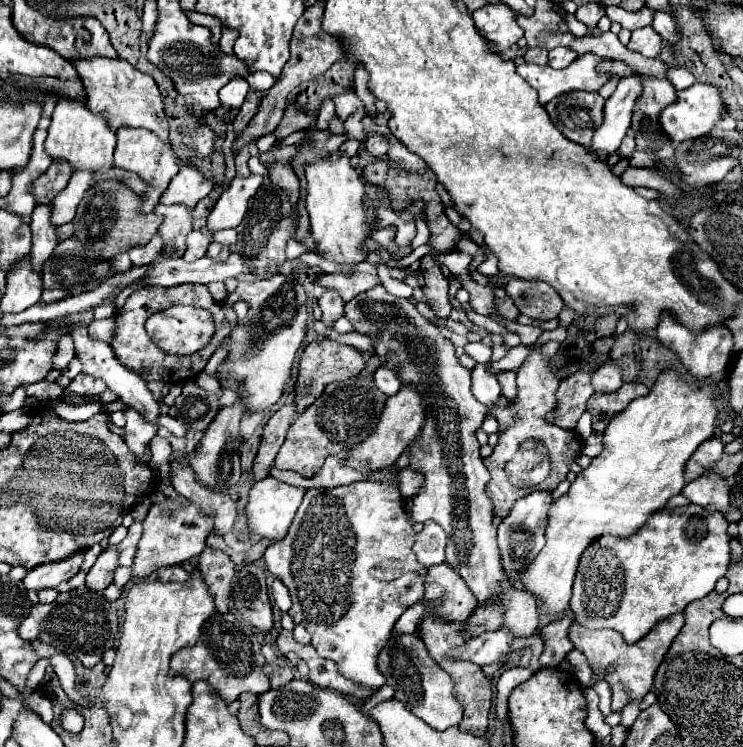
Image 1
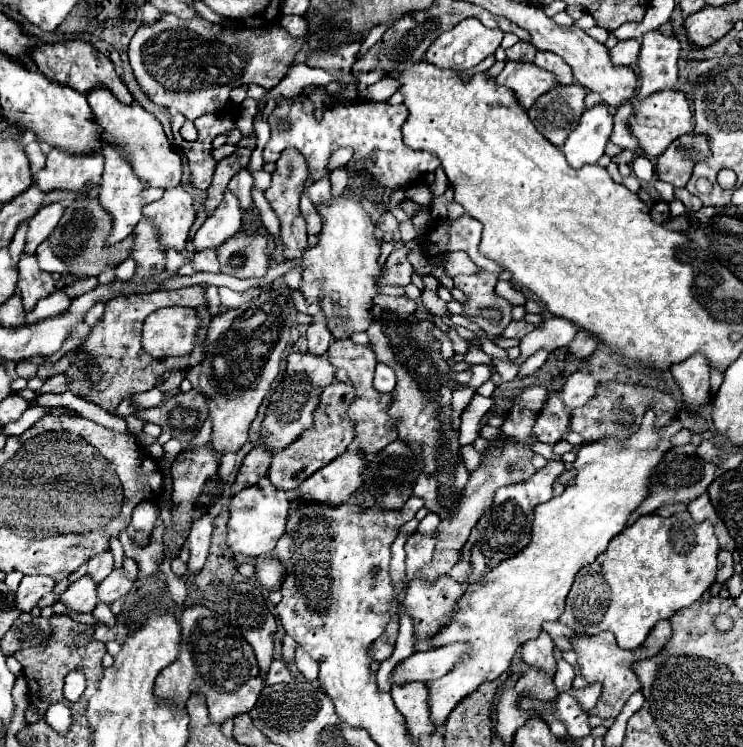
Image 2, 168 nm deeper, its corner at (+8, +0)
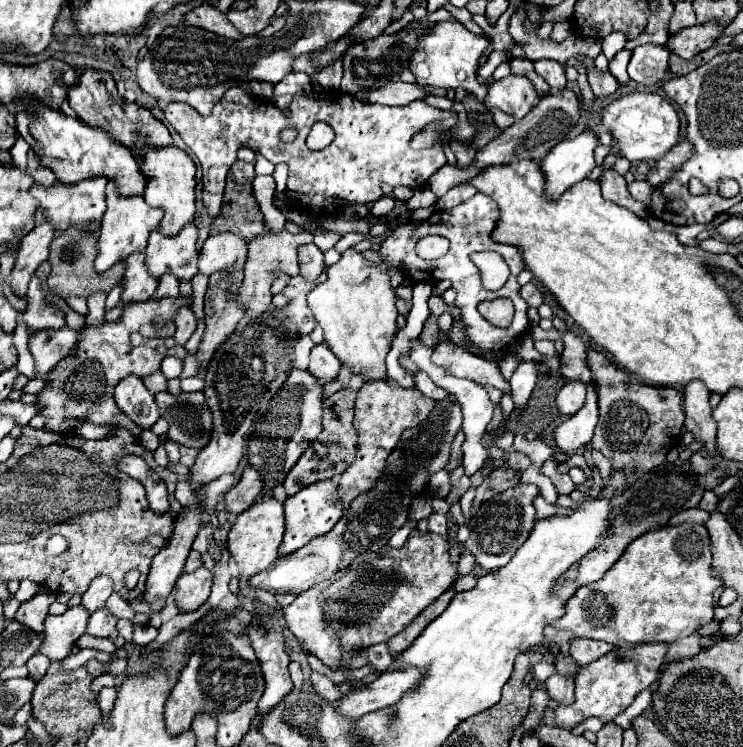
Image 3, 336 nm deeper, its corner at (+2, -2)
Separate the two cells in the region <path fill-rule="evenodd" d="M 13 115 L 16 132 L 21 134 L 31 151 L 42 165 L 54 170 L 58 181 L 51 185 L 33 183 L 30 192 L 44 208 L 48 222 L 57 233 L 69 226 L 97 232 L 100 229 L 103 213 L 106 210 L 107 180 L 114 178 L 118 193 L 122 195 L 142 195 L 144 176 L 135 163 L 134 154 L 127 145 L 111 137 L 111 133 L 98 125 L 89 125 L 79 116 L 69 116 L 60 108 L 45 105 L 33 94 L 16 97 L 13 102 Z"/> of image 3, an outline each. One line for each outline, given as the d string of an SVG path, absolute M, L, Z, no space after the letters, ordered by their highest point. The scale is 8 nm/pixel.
M33 94L16 97L13 102L13 115L16 132L25 138L41 164L54 170L58 181L75 183L87 177L105 176L116 180L118 193L122 195L143 194L144 176L135 163L134 154L122 141L111 137L111 133L106 129L89 125L82 117L69 116L60 108L45 105Z
M105 176L87 177L85 180L66 183L55 181L51 185L33 183L30 192L44 208L48 222L57 233L63 232L69 226L77 225L78 228L97 232L100 229L103 213L106 210L106 185L108 178Z

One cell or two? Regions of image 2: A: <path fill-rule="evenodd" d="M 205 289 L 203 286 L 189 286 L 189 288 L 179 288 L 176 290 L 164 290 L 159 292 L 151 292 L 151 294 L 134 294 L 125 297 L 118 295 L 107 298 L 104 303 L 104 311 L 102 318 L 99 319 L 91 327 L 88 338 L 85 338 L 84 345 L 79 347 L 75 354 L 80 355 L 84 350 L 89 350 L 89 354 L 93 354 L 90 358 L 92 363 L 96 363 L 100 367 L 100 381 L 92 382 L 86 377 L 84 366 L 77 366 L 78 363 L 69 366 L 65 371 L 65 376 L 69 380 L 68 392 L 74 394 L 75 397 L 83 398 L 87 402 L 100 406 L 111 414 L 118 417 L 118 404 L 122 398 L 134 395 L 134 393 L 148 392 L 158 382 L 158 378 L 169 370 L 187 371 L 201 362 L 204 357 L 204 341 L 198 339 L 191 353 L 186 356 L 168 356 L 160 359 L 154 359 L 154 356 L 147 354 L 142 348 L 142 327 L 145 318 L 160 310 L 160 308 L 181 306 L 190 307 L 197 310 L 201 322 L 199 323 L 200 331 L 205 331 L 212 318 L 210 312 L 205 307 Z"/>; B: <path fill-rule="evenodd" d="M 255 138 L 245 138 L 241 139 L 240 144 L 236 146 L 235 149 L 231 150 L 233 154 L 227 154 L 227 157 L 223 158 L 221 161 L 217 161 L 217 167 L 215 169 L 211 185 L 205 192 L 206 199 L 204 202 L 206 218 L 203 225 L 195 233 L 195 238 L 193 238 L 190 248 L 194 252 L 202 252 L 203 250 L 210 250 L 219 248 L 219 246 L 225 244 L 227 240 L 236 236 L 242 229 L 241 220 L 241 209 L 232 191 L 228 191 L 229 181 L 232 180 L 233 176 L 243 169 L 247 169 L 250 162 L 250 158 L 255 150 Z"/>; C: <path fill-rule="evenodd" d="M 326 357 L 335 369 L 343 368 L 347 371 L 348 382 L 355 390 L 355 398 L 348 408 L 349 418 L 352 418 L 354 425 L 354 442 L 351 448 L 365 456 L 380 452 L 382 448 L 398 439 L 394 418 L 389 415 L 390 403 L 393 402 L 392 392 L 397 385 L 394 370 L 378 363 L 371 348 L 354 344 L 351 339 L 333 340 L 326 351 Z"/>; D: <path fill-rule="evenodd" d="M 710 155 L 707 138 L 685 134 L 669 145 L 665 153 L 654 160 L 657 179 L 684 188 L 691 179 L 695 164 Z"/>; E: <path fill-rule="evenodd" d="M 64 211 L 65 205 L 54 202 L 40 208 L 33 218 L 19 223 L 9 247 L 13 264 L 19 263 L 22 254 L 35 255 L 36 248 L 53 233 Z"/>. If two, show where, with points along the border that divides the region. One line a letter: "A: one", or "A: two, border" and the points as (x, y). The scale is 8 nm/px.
A: one
B: two, border (227, 190), (213, 213), (208, 215)
C: two, border (377, 362), (373, 373), (373, 386), (378, 391), (391, 393)
D: one
E: two, border (28, 221), (22, 250), (24, 253)

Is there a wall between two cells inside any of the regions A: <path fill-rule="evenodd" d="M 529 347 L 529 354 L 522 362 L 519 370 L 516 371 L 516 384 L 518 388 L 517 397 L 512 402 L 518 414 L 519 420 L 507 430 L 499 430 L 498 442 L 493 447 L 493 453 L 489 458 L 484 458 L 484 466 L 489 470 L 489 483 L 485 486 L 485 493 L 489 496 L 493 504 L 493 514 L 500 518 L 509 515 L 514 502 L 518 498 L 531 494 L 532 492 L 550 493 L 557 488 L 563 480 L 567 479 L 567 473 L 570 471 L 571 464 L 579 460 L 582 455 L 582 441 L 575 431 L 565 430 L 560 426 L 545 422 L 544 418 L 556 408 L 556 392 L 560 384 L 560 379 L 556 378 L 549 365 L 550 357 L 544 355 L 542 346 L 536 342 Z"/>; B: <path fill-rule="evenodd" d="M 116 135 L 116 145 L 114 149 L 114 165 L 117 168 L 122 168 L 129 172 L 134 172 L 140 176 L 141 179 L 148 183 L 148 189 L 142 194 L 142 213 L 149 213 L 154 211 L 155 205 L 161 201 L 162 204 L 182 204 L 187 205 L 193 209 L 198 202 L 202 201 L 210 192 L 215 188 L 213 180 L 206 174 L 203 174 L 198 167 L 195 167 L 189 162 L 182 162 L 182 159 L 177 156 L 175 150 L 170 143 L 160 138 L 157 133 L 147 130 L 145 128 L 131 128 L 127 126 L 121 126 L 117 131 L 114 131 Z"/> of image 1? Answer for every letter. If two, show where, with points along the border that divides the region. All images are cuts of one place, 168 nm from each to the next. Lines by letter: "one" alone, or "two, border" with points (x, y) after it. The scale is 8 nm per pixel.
A: one
B: two, border (183, 162), (170, 178), (160, 195), (160, 200)

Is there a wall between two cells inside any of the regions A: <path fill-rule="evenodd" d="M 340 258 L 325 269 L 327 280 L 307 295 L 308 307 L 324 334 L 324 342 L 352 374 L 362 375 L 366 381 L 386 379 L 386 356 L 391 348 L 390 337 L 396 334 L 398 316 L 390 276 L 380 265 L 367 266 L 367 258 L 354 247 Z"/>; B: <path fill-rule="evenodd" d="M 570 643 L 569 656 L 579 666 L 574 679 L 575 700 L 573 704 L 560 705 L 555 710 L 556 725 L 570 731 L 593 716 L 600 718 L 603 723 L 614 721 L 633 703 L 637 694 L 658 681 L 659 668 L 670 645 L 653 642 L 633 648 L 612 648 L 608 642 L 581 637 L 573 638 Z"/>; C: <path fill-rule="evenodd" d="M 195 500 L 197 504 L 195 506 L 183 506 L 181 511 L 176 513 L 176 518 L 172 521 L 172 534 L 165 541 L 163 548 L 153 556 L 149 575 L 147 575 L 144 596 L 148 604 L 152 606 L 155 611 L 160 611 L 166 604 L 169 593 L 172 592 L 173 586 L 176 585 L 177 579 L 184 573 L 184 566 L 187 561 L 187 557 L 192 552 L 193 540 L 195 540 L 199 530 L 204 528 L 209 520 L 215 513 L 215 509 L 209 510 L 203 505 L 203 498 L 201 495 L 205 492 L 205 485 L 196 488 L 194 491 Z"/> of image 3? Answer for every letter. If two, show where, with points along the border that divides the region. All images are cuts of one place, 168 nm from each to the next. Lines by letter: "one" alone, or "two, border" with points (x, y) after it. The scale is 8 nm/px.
A: one
B: two, border (612, 649), (595, 659), (579, 666)
C: one

